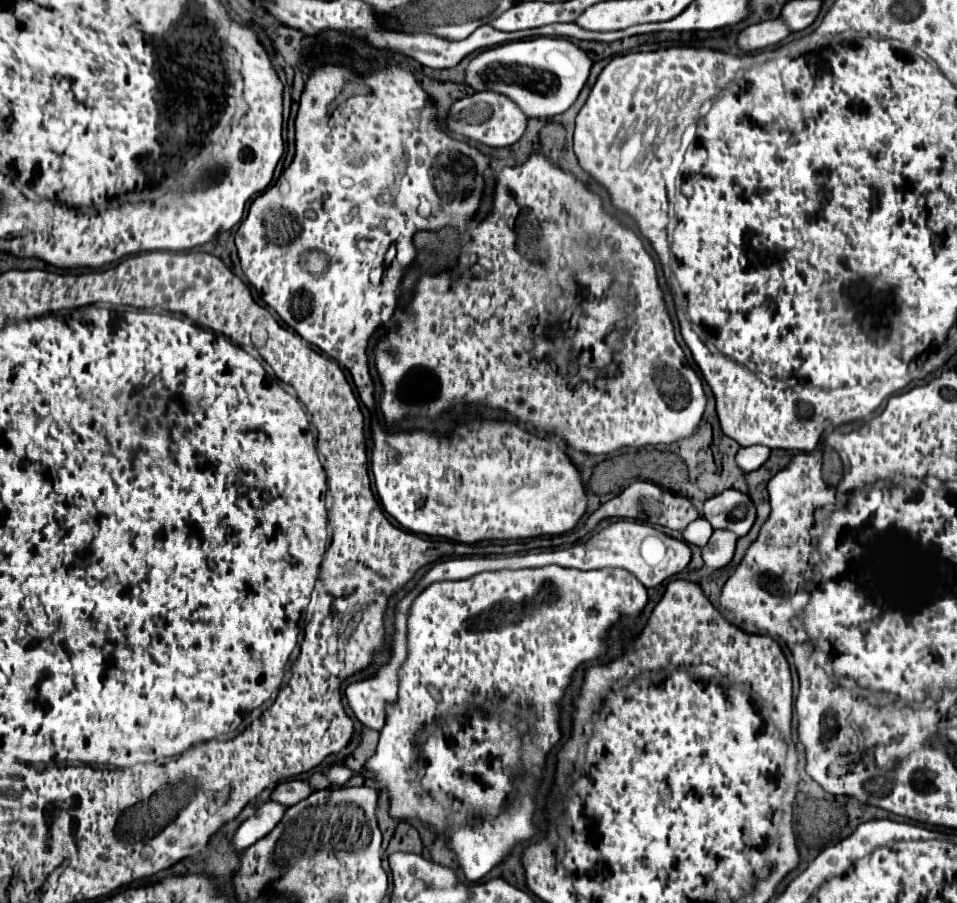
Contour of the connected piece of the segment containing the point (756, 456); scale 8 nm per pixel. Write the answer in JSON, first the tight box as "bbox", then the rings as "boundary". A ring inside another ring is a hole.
{"bbox":[737,445,771,473],"boundary":[[[751,445],[751,447],[743,447],[737,453],[737,465],[745,471],[751,473],[755,469],[759,469],[767,459],[769,459],[771,449],[765,445]]]}

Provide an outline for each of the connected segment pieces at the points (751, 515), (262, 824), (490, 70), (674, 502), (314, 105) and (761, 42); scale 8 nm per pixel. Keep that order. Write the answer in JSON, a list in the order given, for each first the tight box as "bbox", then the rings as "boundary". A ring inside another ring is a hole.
[{"bbox":[703,489,755,537],"boundary":[[[727,489],[711,497],[703,507],[703,517],[715,529],[729,529],[739,537],[747,535],[755,523],[755,505],[747,493],[737,489]]]},{"bbox":[233,801,287,851],"boundary":[[[269,801],[265,805],[261,805],[253,817],[249,817],[239,831],[233,837],[233,847],[237,851],[243,851],[247,847],[251,847],[255,841],[259,841],[261,837],[265,837],[269,831],[273,831],[273,827],[283,819],[287,807],[281,807],[281,803]]]},{"bbox":[467,37,593,119],"boundary":[[[535,37],[483,51],[467,67],[467,85],[475,91],[493,89],[511,97],[527,117],[549,119],[567,111],[583,89],[593,61],[569,39]]]},{"bbox":[585,481,699,533],"boundary":[[[635,481],[631,483],[627,489],[623,489],[617,497],[613,497],[611,501],[607,501],[605,505],[601,505],[585,523],[585,533],[591,531],[595,525],[599,525],[603,519],[637,519],[637,521],[649,521],[651,525],[661,525],[667,529],[677,529],[683,531],[691,521],[695,521],[699,517],[699,511],[693,507],[693,503],[683,497],[683,495],[675,495],[651,481]],[[647,511],[647,517],[645,517]]]},{"bbox":[235,63,489,411],"boundary":[[[389,63],[386,67],[379,67],[378,69],[371,69],[369,73],[365,73],[365,75],[354,75],[347,67],[341,67],[341,65],[319,65],[319,67],[313,67],[313,71],[311,71],[311,75],[309,75],[309,79],[305,81],[305,89],[303,89],[303,95],[301,95],[301,101],[299,101],[299,113],[297,113],[297,119],[295,119],[295,127],[297,127],[297,133],[295,133],[295,157],[293,157],[293,161],[291,161],[291,165],[287,167],[287,169],[283,169],[283,173],[279,175],[279,179],[277,179],[277,183],[273,185],[273,187],[269,187],[267,191],[263,191],[253,203],[251,203],[251,207],[249,207],[249,213],[247,213],[247,217],[241,221],[241,225],[239,225],[239,229],[235,233],[235,245],[237,251],[239,251],[239,259],[241,259],[241,267],[243,267],[243,273],[247,275],[247,279],[249,279],[249,283],[261,293],[261,297],[263,297],[263,302],[271,307],[273,311],[277,311],[277,315],[291,327],[291,329],[295,329],[307,343],[311,343],[311,345],[315,345],[315,347],[319,347],[321,351],[325,351],[331,359],[337,359],[337,363],[339,365],[343,365],[349,373],[351,373],[351,377],[353,377],[353,383],[355,383],[355,387],[357,387],[357,393],[359,393],[360,401],[371,411],[375,409],[374,397],[375,397],[375,383],[373,383],[373,379],[371,379],[371,373],[369,373],[369,361],[367,361],[367,345],[369,345],[369,339],[371,339],[371,335],[379,329],[379,327],[387,327],[389,325],[389,321],[391,321],[391,317],[393,317],[393,313],[395,313],[395,307],[397,307],[397,301],[399,301],[399,287],[401,287],[401,281],[403,281],[403,277],[409,273],[409,269],[413,267],[413,263],[415,263],[415,259],[417,259],[417,255],[419,255],[419,251],[417,251],[417,247],[413,245],[413,235],[417,233],[417,231],[441,231],[441,229],[445,229],[447,225],[449,227],[455,227],[455,229],[467,229],[467,225],[469,225],[469,221],[473,219],[473,215],[479,211],[479,207],[481,207],[481,201],[483,201],[483,191],[485,191],[485,175],[489,175],[489,159],[479,151],[479,149],[475,149],[473,145],[469,145],[469,143],[463,143],[463,141],[457,141],[457,139],[453,139],[453,137],[449,137],[441,127],[439,127],[439,123],[437,123],[437,105],[435,105],[435,101],[423,91],[423,87],[419,85],[419,81],[417,81],[417,77],[415,77],[415,73],[413,71],[409,71],[409,67],[406,63]],[[397,161],[405,161],[403,163],[403,173],[399,173],[399,167],[395,167],[395,163]],[[367,229],[375,229],[375,239],[363,239],[363,235],[367,233]],[[309,249],[319,249],[319,251],[325,251],[327,255],[329,255],[329,267],[327,267],[327,271],[323,273],[323,275],[311,275],[311,273],[307,273],[305,271],[305,267],[301,267],[301,263],[299,263],[299,259],[301,259],[301,255],[305,253],[305,251],[309,251]],[[389,249],[395,249],[393,251],[393,255],[389,255]]]},{"bbox":[737,17,789,51],"boundary":[[[781,17],[763,21],[757,25],[751,25],[741,31],[737,43],[743,51],[759,51],[771,45],[777,45],[789,35],[789,27],[785,27],[785,21]]]}]

